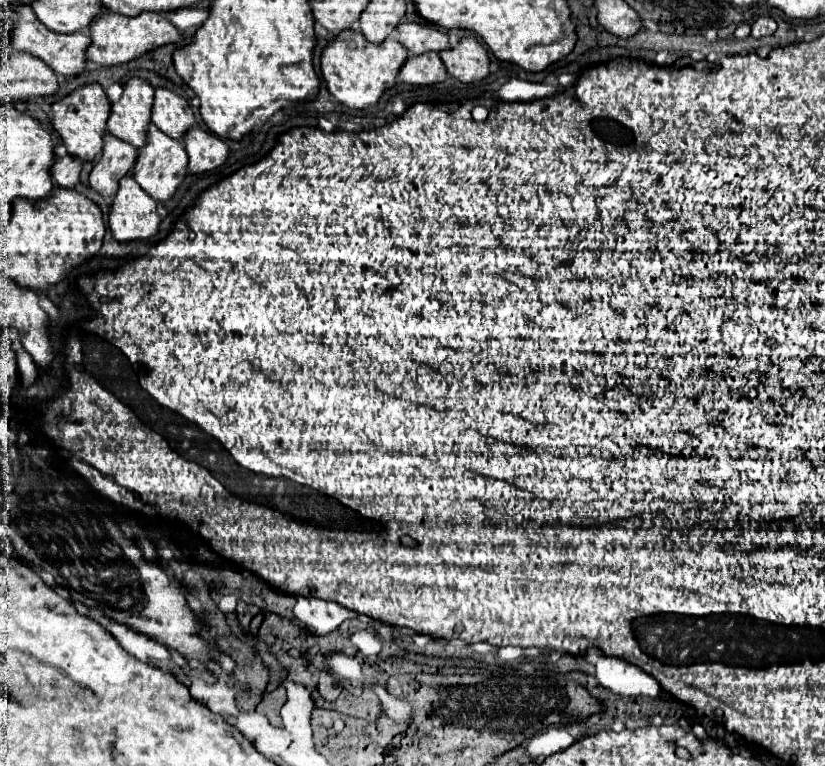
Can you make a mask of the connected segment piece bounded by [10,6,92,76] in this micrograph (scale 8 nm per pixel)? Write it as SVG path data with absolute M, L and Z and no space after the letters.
M18 6L14 12L14 30L10 32L10 46L18 52L28 52L40 60L44 60L56 74L60 76L80 76L86 72L86 50L90 46L90 36L86 32L78 34L54 34L36 20L30 6Z

